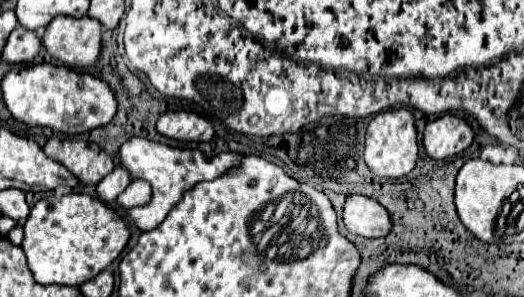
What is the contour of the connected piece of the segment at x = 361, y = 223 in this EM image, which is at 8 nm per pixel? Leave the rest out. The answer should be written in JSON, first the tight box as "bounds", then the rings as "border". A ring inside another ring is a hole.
{"bounds":[342,195,392,237],"border":[[[350,195],[346,199],[342,221],[350,233],[362,237],[384,237],[392,225],[386,209],[366,195]]]}

